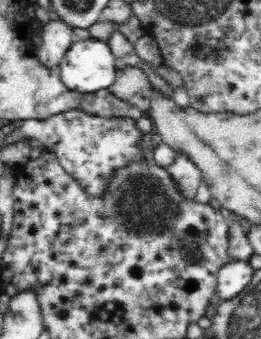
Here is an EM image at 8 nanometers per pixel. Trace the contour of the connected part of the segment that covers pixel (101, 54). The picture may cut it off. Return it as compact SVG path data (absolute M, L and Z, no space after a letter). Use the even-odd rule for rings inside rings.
M89 38L73 42L58 67L63 84L88 94L108 89L120 65L103 40Z

